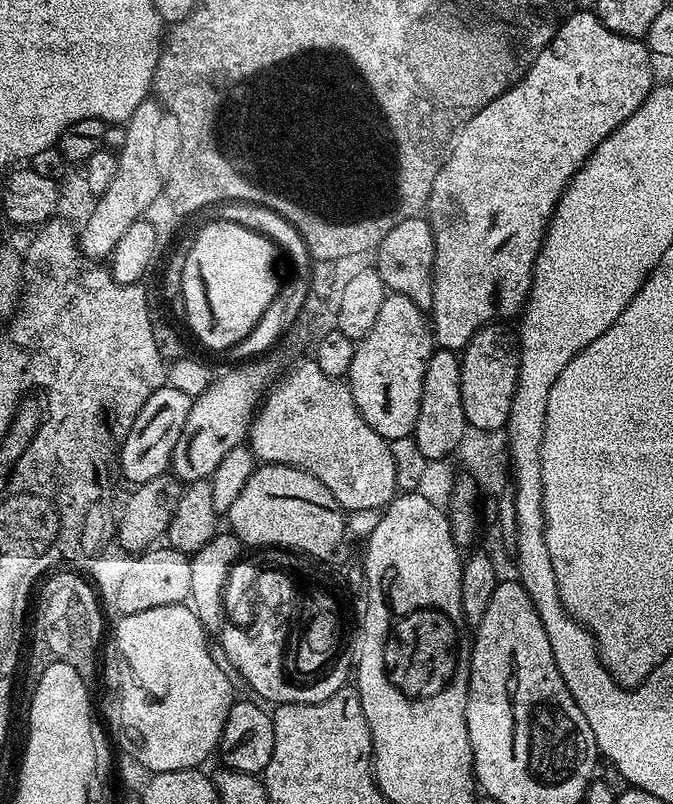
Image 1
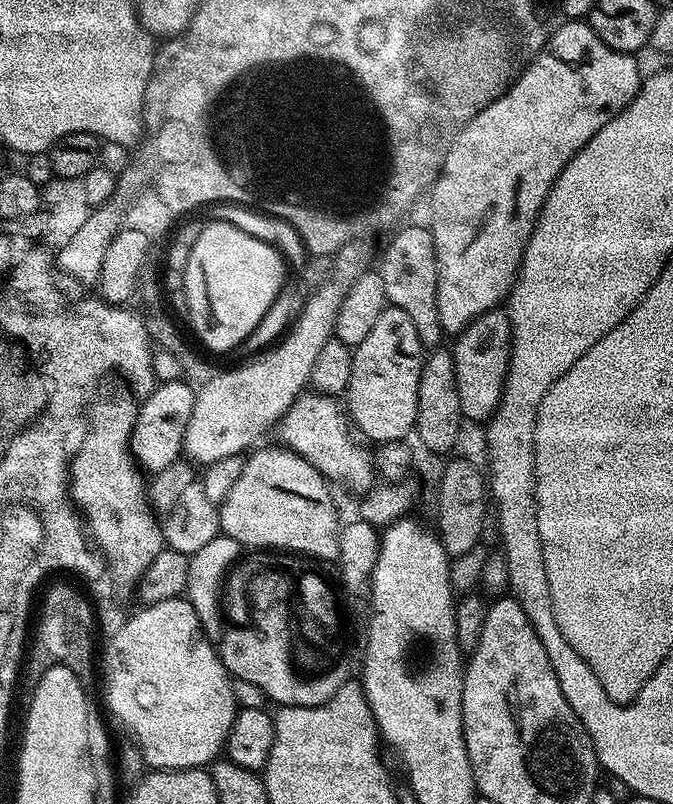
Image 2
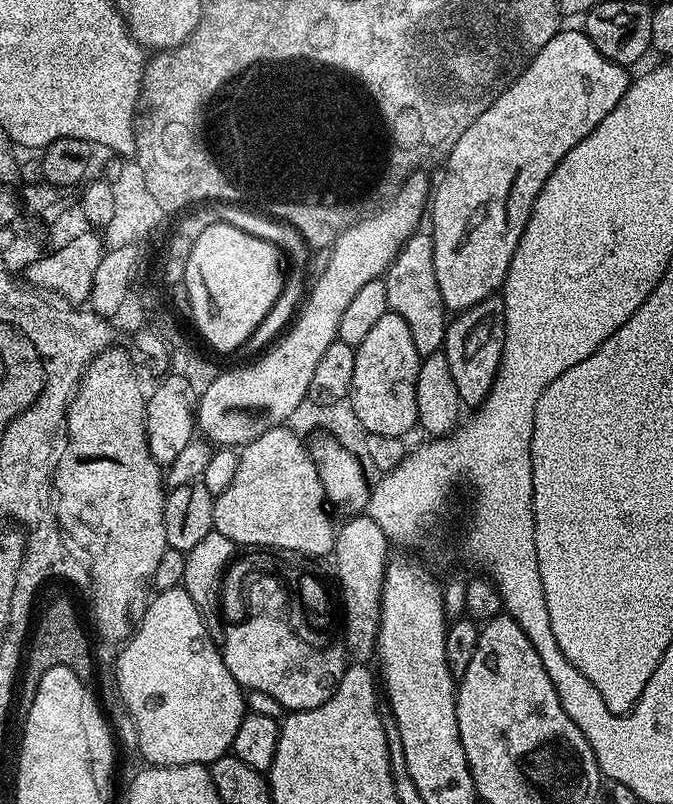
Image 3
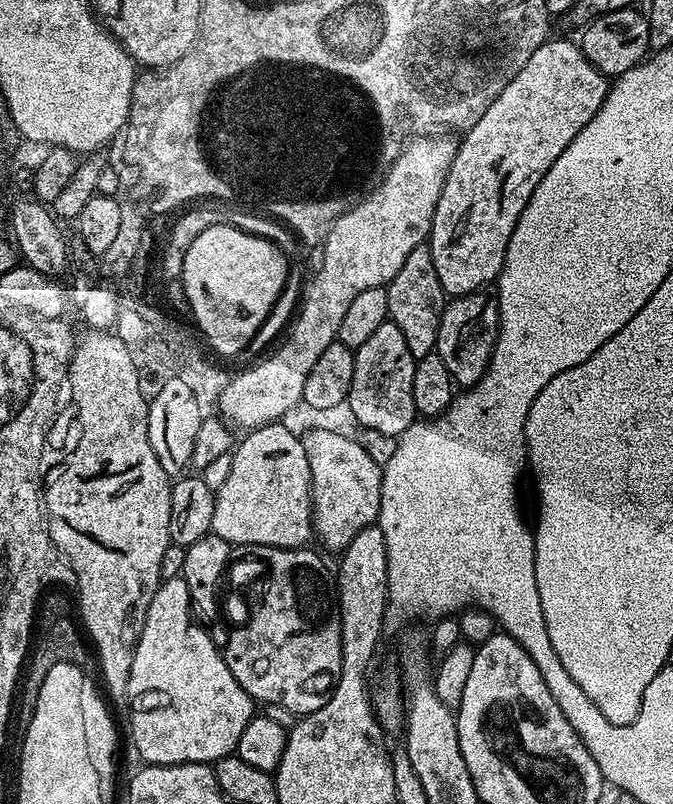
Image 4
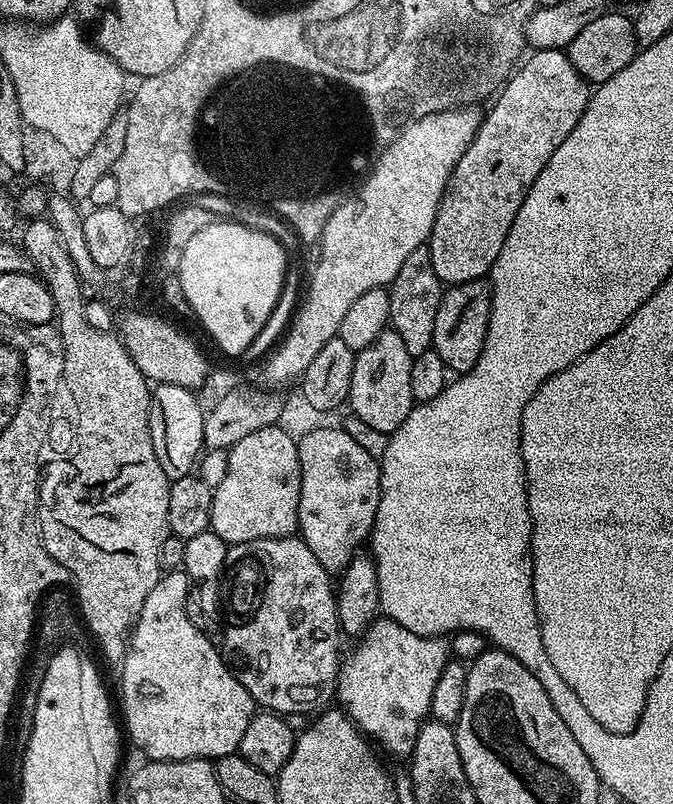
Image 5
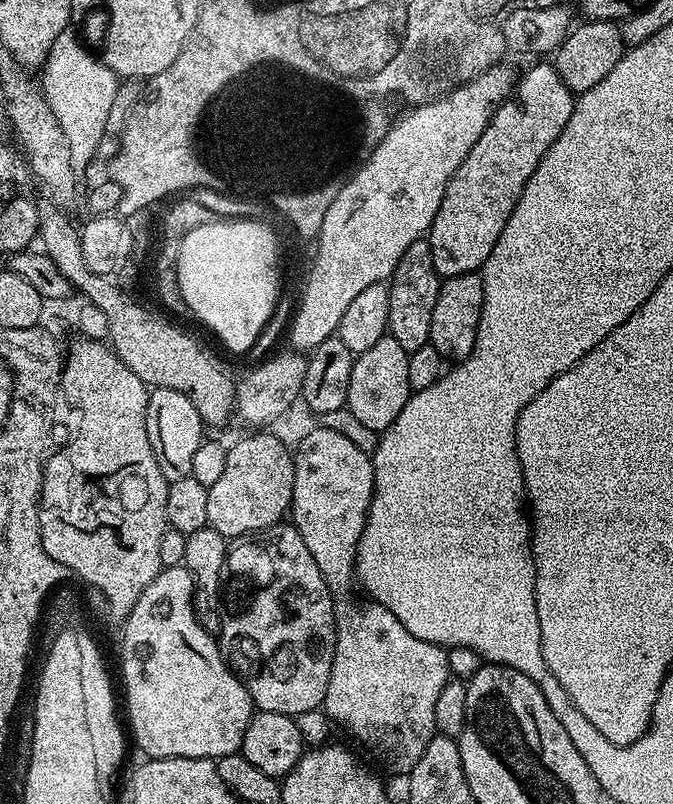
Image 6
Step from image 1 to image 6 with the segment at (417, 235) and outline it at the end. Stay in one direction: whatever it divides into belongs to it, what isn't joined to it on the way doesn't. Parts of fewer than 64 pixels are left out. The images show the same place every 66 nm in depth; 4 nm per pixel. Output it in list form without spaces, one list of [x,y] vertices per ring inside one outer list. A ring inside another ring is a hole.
[[[427,239],[415,240],[402,254],[398,266],[392,271],[387,281],[390,290],[390,318],[388,319],[388,335],[402,346],[408,353],[422,350],[422,346],[430,343],[430,318],[434,314],[434,302],[438,302],[438,290],[442,277],[436,273],[432,251]]]

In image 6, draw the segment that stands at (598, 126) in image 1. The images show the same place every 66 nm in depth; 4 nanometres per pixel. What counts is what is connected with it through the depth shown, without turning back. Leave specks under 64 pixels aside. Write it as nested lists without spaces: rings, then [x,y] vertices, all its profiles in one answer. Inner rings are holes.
[[[551,63],[536,64],[524,77],[519,77],[511,96],[450,178],[442,194],[442,206],[438,206],[438,214],[434,214],[434,222],[426,233],[440,277],[479,272],[483,268],[526,182],[530,182],[530,174],[538,170],[538,162],[542,162],[546,150],[554,146],[554,138],[570,122],[573,103],[574,93]]]

